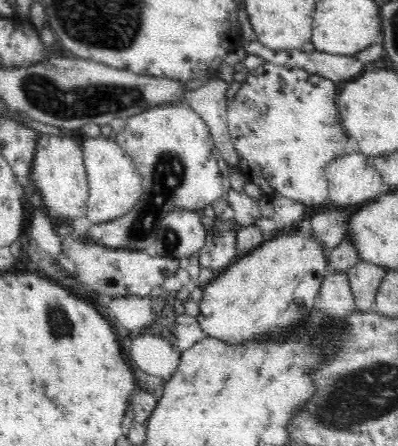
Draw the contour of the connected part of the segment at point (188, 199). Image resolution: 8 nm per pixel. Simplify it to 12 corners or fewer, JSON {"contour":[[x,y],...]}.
{"contour":[[182,100],[125,119],[132,210],[84,237],[139,251],[169,212],[231,189],[204,119]]}

